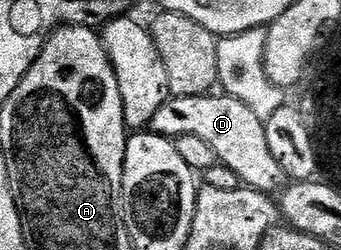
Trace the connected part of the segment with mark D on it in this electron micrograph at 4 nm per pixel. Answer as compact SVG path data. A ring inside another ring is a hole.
M205 93L165 98L162 106L154 113L150 127L160 137L189 135L198 138L210 146L217 160L235 173L237 180L247 188L272 193L272 190L277 190L278 168L262 146L262 135L258 127L256 131L259 121L250 108L228 94Z

